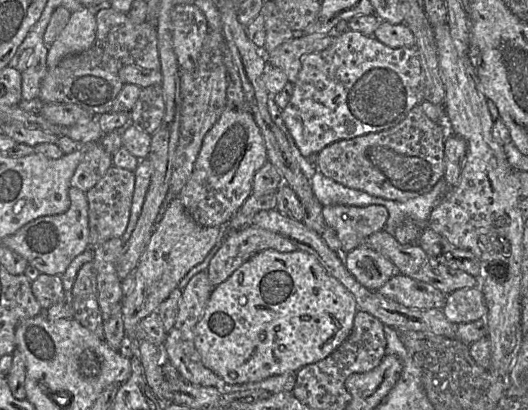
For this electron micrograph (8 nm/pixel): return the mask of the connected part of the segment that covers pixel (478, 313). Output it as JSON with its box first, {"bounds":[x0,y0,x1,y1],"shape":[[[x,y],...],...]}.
{"bounds":[442,287,487,324],"shape":[[[480,287],[459,289],[446,296],[442,312],[448,321],[460,324],[485,319],[487,306]]]}

